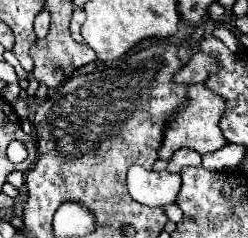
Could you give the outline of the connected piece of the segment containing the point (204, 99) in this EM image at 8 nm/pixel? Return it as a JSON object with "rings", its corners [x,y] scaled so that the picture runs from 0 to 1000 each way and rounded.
{"rings":[[[819,349],[782,353],[762,366],[762,441],[730,466],[714,466],[665,550],[657,576],[657,609],[641,626],[641,668],[690,668],[690,651],[730,626],[730,618],[762,618],[786,626],[794,643],[827,651],[827,643],[859,643],[875,626],[891,626],[915,584],[899,576],[891,542],[883,542],[883,500],[907,466],[907,416],[891,399],[867,399],[867,382],[851,382],[835,357]]]}

